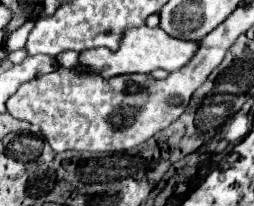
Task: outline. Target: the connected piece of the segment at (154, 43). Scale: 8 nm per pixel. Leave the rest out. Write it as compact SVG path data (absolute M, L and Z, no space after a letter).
M140 26L140 28L128 28L124 32L124 38L116 52L112 52L108 48L94 48L94 50L82 52L80 66L86 66L86 68L98 72L104 78L118 76L118 74L134 74L134 72L150 74L156 68L162 68L166 72L176 72L176 70L184 68L184 64L188 64L188 60L192 60L194 54L196 54L196 42L172 38L172 36L164 34L162 28Z

